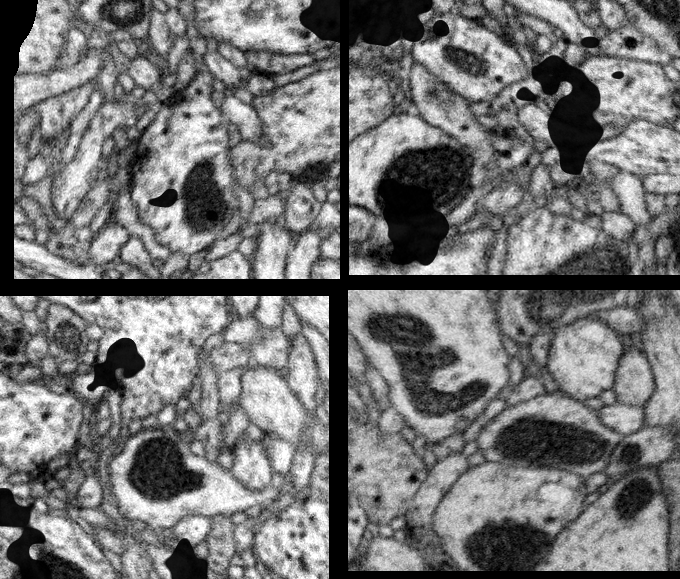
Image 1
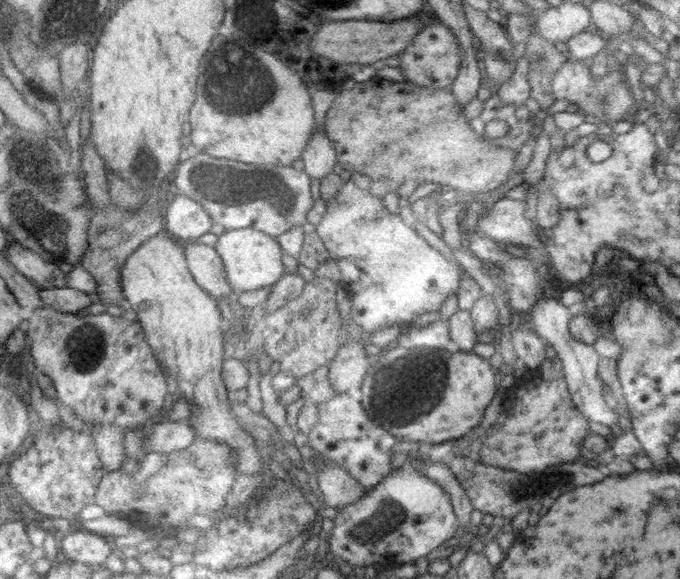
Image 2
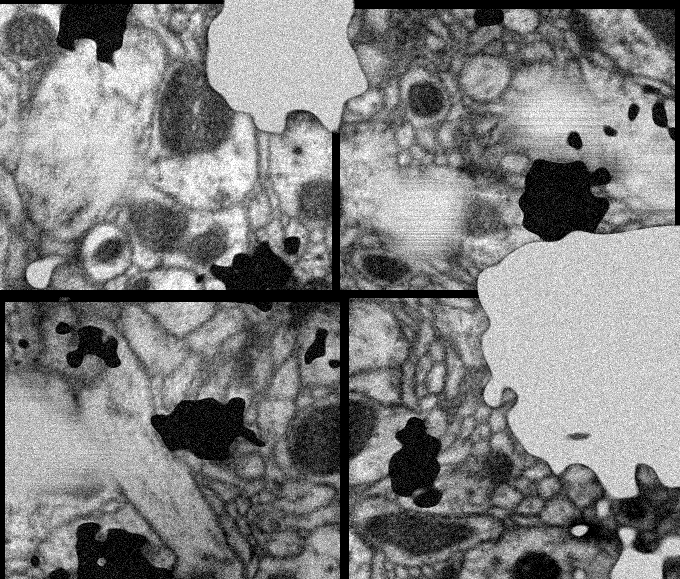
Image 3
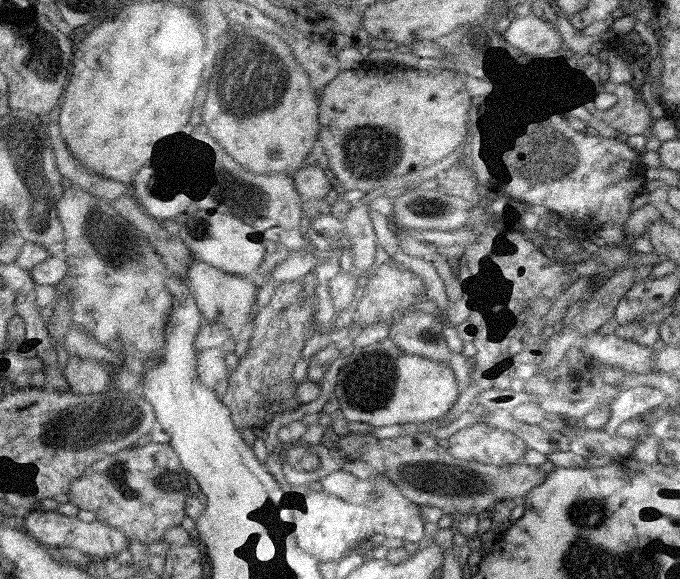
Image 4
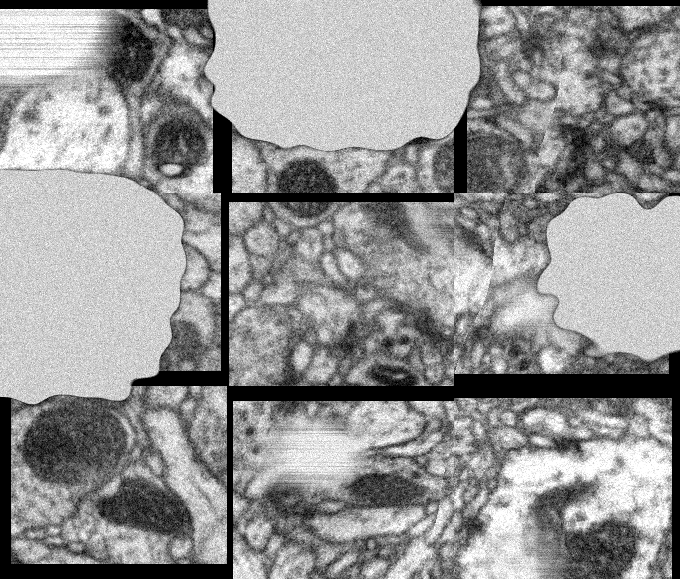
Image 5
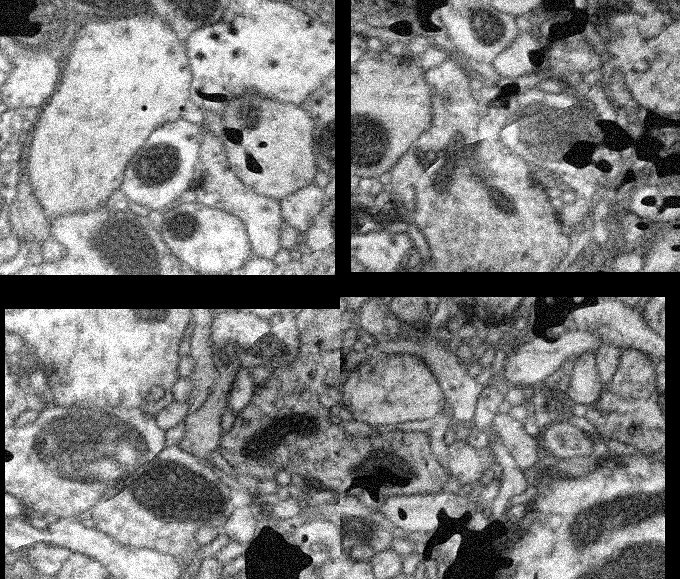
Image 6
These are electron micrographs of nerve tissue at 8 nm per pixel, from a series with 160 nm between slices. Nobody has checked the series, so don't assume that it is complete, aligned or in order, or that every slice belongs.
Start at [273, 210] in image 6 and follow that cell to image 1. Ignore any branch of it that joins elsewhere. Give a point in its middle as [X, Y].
[544, 430]

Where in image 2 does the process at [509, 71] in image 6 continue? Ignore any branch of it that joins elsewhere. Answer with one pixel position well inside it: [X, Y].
[559, 24]

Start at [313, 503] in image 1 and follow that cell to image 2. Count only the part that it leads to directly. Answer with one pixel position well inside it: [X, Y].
[433, 62]

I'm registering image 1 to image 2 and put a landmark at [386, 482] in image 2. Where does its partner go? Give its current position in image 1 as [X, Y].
[475, 97]

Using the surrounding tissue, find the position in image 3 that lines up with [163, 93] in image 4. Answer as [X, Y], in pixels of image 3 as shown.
[115, 147]

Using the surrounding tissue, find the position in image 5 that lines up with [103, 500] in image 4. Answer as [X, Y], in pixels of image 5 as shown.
[94, 529]

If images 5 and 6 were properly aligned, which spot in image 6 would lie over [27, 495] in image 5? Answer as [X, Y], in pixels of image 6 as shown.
[28, 485]

